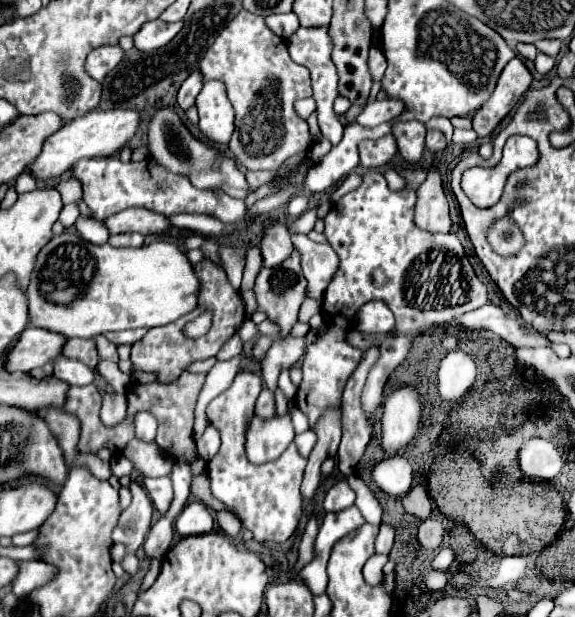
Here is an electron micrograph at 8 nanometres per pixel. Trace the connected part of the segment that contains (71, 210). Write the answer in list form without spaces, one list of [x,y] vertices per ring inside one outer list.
[[[71,203],[71,205],[65,205],[65,207],[61,209],[59,221],[63,223],[64,227],[71,227],[71,225],[74,225],[77,217],[79,217],[79,207],[77,207],[75,203]]]

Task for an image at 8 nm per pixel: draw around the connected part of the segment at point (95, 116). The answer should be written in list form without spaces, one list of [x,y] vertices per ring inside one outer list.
[[[93,109],[89,113],[85,113],[83,117],[73,119],[71,123],[65,123],[61,127],[61,131],[53,133],[45,145],[43,151],[39,155],[39,159],[35,159],[31,163],[31,173],[37,179],[53,179],[65,171],[69,171],[73,167],[75,161],[79,159],[93,159],[93,157],[111,157],[117,151],[121,151],[125,147],[125,143],[129,143],[135,133],[139,131],[141,125],[141,113],[135,109]]]

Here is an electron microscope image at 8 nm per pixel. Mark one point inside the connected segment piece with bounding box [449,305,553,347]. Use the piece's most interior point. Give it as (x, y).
(489, 317)

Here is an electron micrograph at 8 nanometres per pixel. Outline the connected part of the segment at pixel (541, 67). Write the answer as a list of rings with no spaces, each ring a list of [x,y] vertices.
[[[537,53],[537,57],[535,57],[535,69],[537,69],[539,73],[547,75],[553,67],[555,67],[555,59],[553,59],[553,57],[549,57],[549,55],[545,55],[545,53]]]

